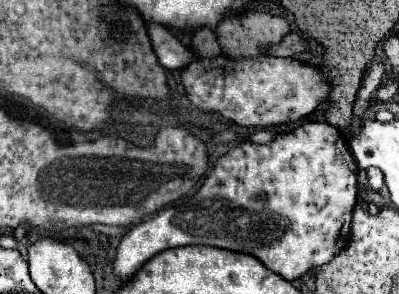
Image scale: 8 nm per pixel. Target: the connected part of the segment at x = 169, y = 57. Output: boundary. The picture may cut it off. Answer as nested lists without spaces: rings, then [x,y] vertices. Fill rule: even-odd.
[[[149,25],[149,39],[153,45],[155,55],[159,57],[161,65],[167,69],[187,67],[193,61],[193,53],[185,49],[173,35],[161,25]]]

